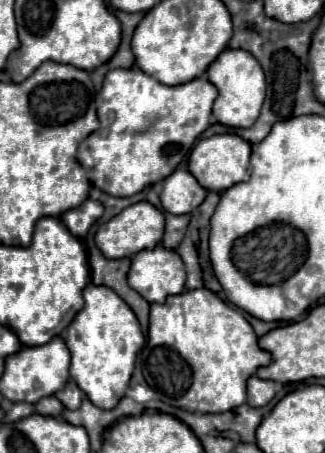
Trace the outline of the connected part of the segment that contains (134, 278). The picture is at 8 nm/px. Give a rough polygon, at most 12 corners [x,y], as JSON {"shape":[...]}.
{"shape":[[158,245],[132,257],[128,283],[148,303],[184,289],[184,263]]}

